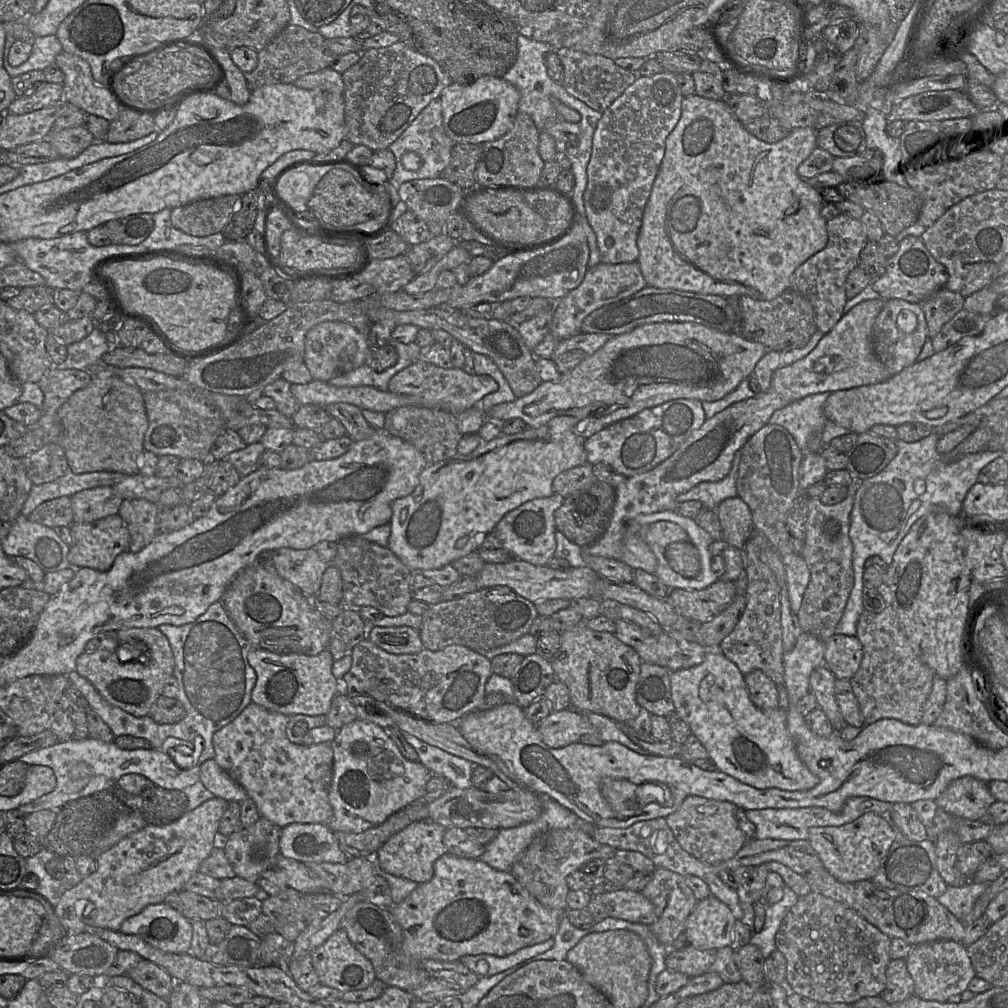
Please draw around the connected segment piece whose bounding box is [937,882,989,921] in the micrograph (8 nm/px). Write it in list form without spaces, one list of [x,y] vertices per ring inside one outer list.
[[[968,882],[964,886],[948,886],[944,894],[937,898],[956,918],[963,920],[972,911],[977,899],[984,893],[989,883]]]

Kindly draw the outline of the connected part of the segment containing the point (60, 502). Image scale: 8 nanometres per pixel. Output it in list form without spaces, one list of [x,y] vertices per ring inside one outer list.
[[[62,496],[45,501],[28,516],[29,520],[50,528],[70,527],[74,522],[71,497]]]

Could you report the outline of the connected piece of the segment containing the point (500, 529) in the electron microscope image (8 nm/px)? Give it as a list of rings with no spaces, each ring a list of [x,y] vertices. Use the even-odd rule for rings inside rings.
[[[559,494],[527,501],[506,513],[492,532],[513,558],[545,566],[549,559],[555,556],[557,529],[554,512],[563,504],[563,501],[564,497]]]

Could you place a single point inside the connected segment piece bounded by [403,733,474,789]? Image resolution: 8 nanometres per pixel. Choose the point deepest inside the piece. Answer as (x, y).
(457, 770)

